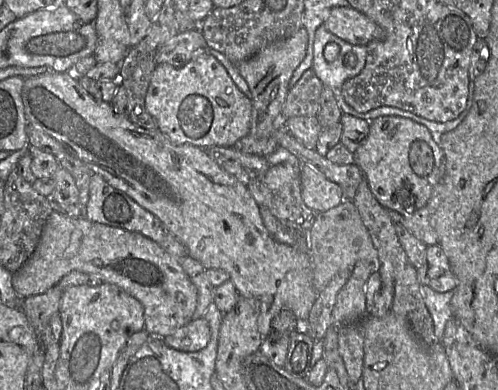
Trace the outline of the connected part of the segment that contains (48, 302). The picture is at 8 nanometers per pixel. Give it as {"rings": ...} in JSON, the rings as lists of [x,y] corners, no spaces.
{"rings":[[[55,285],[45,293],[29,296],[22,300],[21,309],[38,334],[38,339],[39,333],[44,329],[50,318],[59,314],[62,292],[63,290]]]}

